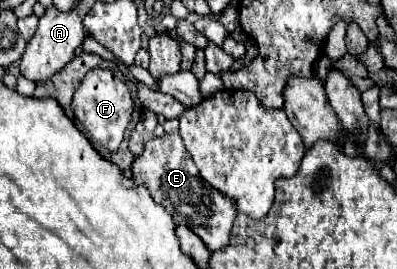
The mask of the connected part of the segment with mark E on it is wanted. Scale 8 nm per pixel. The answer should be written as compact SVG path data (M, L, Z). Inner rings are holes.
M165 133L163 137L149 139L145 143L143 155L135 157L131 171L133 181L147 187L151 197L165 207L173 221L177 225L189 225L189 229L199 235L211 251L219 251L229 243L237 209L229 197L221 195L199 177L199 171L189 157L179 133Z

